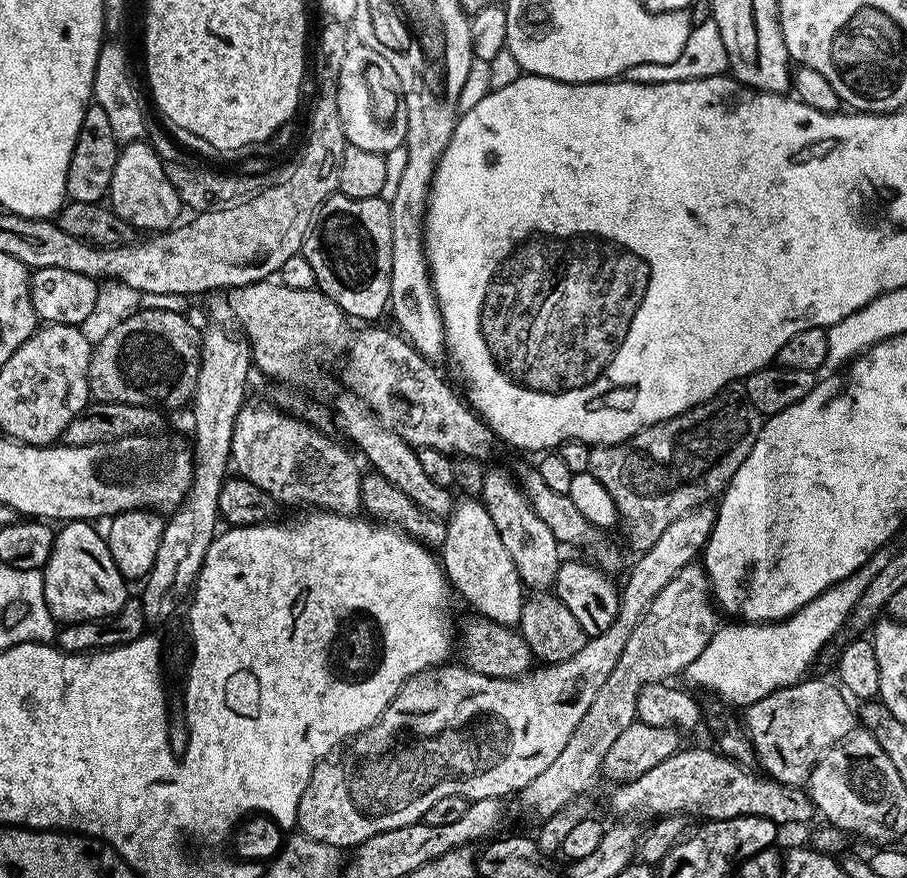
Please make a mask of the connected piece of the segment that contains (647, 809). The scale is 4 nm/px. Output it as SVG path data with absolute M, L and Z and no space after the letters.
M687 748L666 758L666 762L658 762L654 770L646 770L646 774L637 780L616 787L618 789L612 794L612 808L620 815L617 817L661 818L701 812L705 821L757 816L784 826L804 824L814 816L812 798L803 787L783 784L759 771L751 772L741 761L732 760L719 750L711 752L708 748Z

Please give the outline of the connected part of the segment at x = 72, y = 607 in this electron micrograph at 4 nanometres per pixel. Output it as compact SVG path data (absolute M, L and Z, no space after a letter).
M70 520L56 532L54 550L44 565L44 597L52 619L57 622L101 620L113 616L129 600L129 585L114 566L108 541L96 533L97 525L86 520Z

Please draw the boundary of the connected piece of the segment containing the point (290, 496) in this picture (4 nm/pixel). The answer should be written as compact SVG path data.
M252 402L245 403L241 408L239 414L236 415L236 425L232 431L232 459L231 463L234 465L235 471L244 479L254 482L254 486L258 486L262 490L266 490L266 494L270 494L273 500L284 504L312 504L313 509L323 510L326 512L337 512L343 516L356 516L361 511L362 505L360 502L360 478L362 475L361 469L356 469L357 457L347 452L340 444L335 444L334 441L328 437L327 431L318 429L312 424L307 424L305 420L300 419L299 416L293 416L292 413L283 411L275 406L269 406L269 408L259 408L258 405L252 404Z

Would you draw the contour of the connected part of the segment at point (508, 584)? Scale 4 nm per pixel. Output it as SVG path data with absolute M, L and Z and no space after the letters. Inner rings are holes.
M464 498L453 507L451 516L447 517L448 529L446 542L442 549L442 563L448 581L457 593L460 592L473 604L475 611L499 624L519 625L526 589L520 583L520 575L514 566L514 558L510 558L510 550L502 546L502 538L498 538L498 526L494 526L494 518L486 510L486 506L476 498Z

